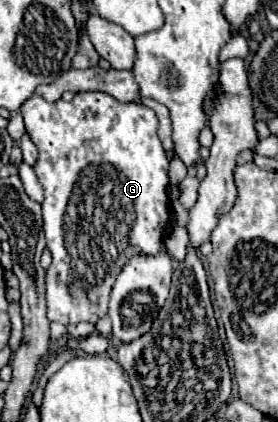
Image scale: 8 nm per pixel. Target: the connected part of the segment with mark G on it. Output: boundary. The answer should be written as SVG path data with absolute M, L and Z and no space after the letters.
M86 91L86 93L76 93L74 99L70 103L66 101L46 101L40 95L32 95L22 107L20 107L22 115L24 115L24 125L26 131L30 133L34 145L38 147L38 159L34 163L34 173L44 189L44 203L42 203L42 227L46 231L46 239L48 239L48 249L52 253L52 265L46 271L46 301L48 301L48 319L50 321L58 321L62 325L70 325L70 323L96 323L98 319L102 319L108 311L108 295L110 289L118 277L118 273L122 271L122 265L126 265L126 261L130 257L136 255L158 255L166 251L164 245L164 237L170 231L170 197L168 197L168 157L166 151L162 149L162 143L156 135L156 127L158 127L158 117L156 113L142 105L140 101L132 101L132 103L118 103L114 101L114 97L106 95L106 93L96 93L96 91Z

